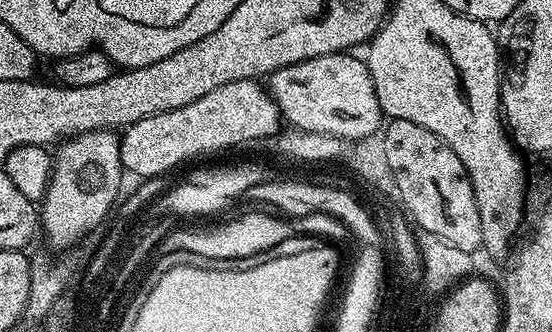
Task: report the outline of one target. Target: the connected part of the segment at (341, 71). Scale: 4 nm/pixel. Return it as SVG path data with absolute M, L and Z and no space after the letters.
M353 53L325 54L288 68L275 70L268 78L268 89L278 105L283 119L295 130L306 130L310 134L327 134L353 144L361 139L373 139L384 122L380 100L376 100L376 88L361 57L353 58Z

